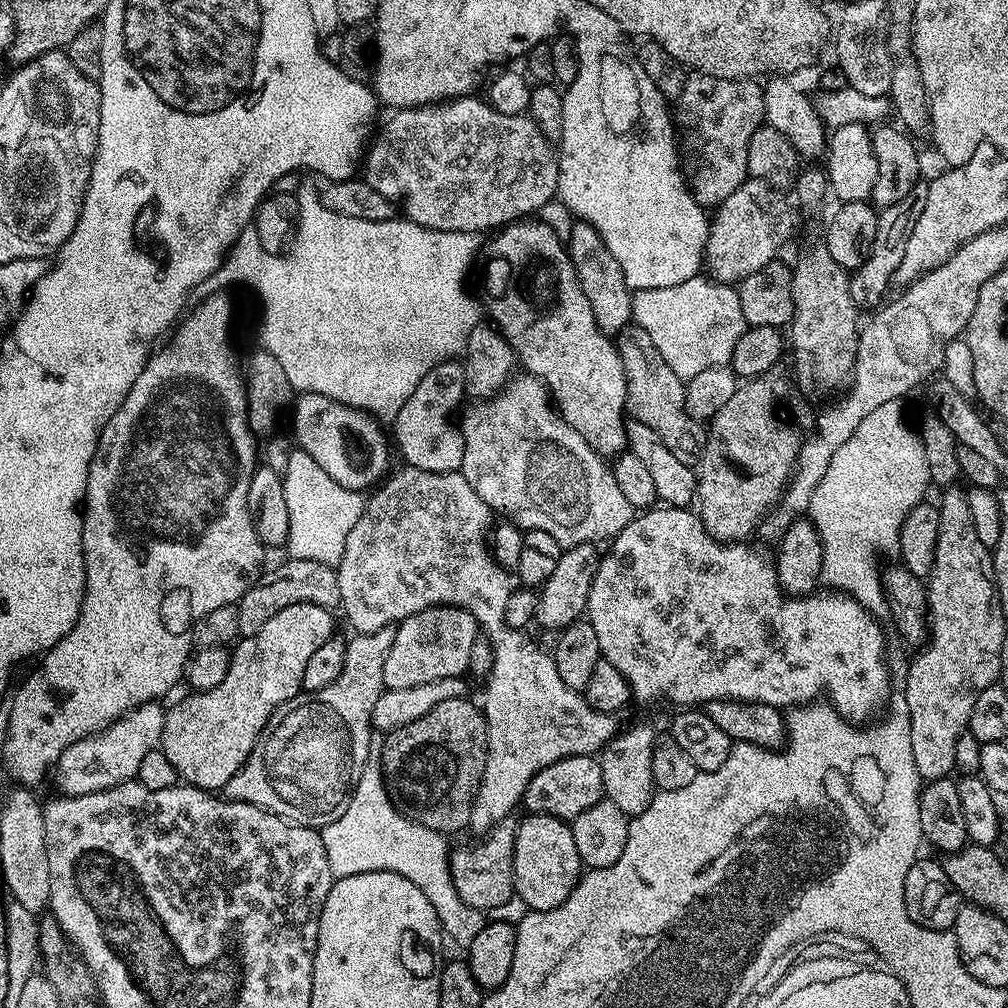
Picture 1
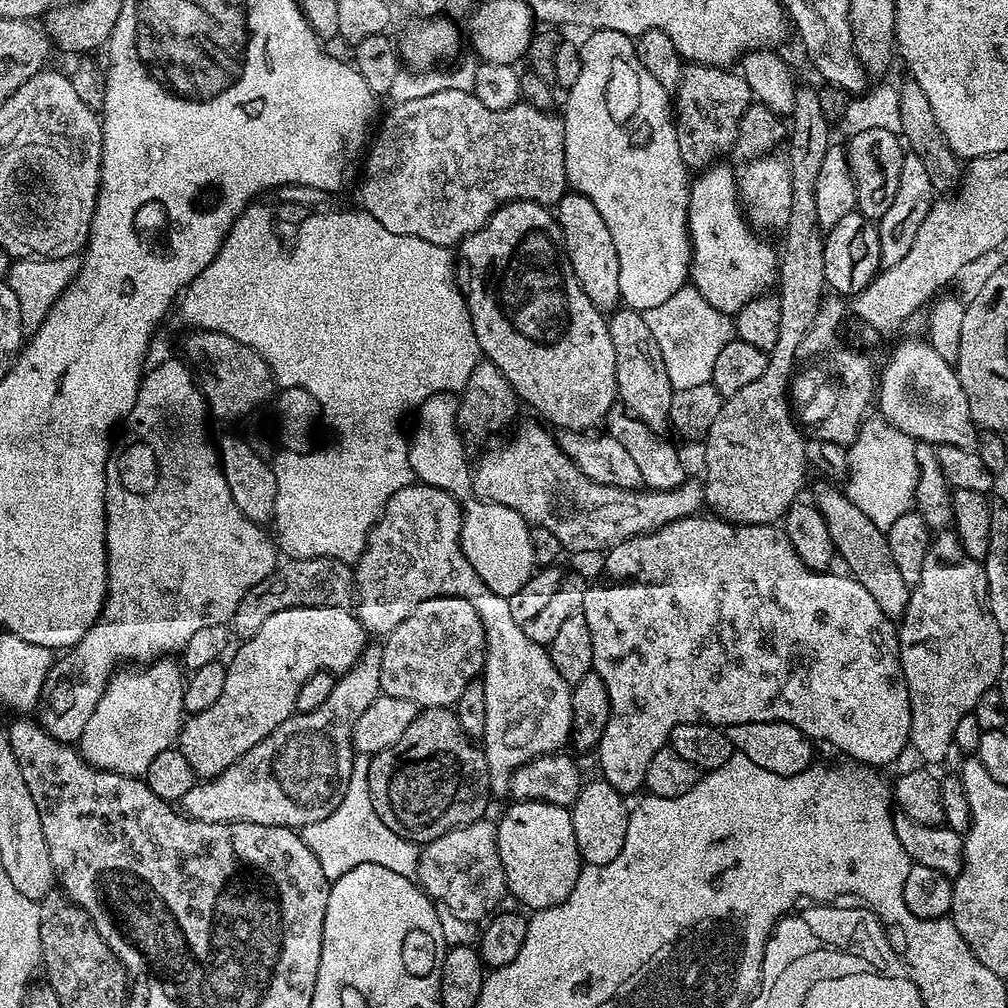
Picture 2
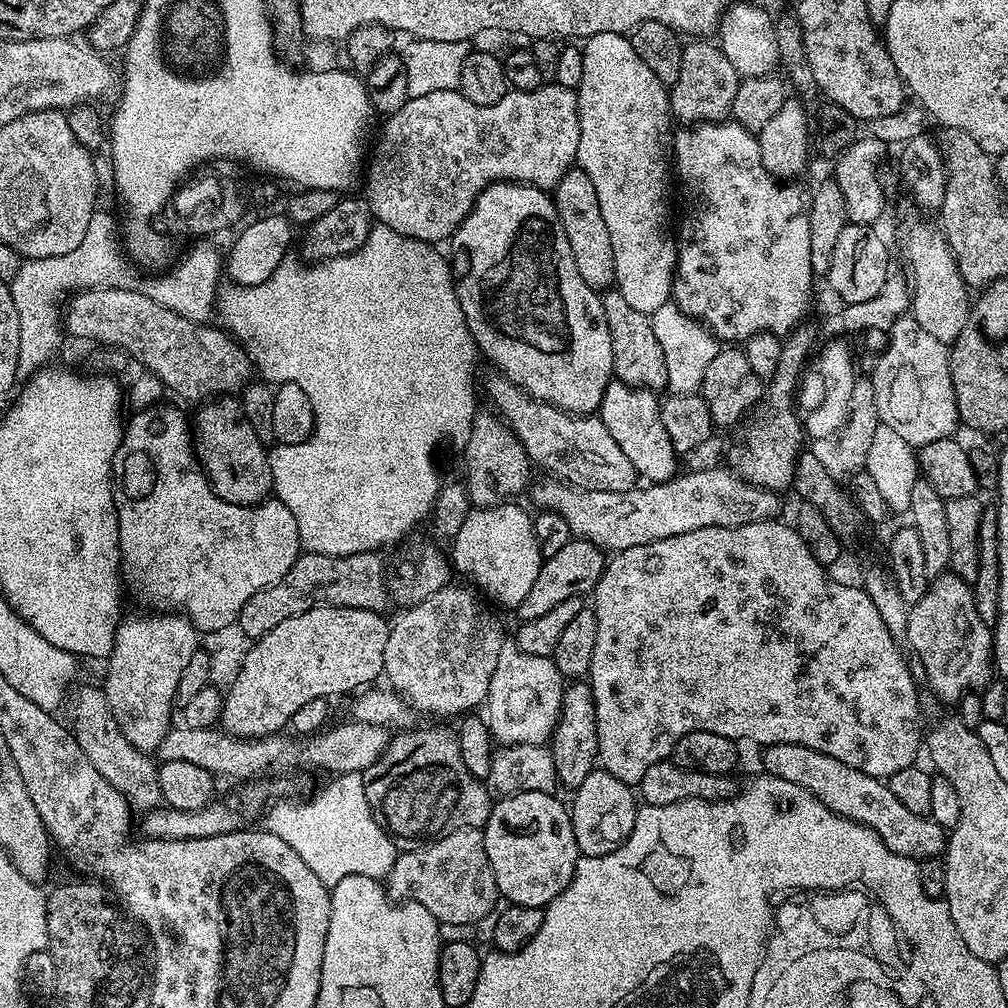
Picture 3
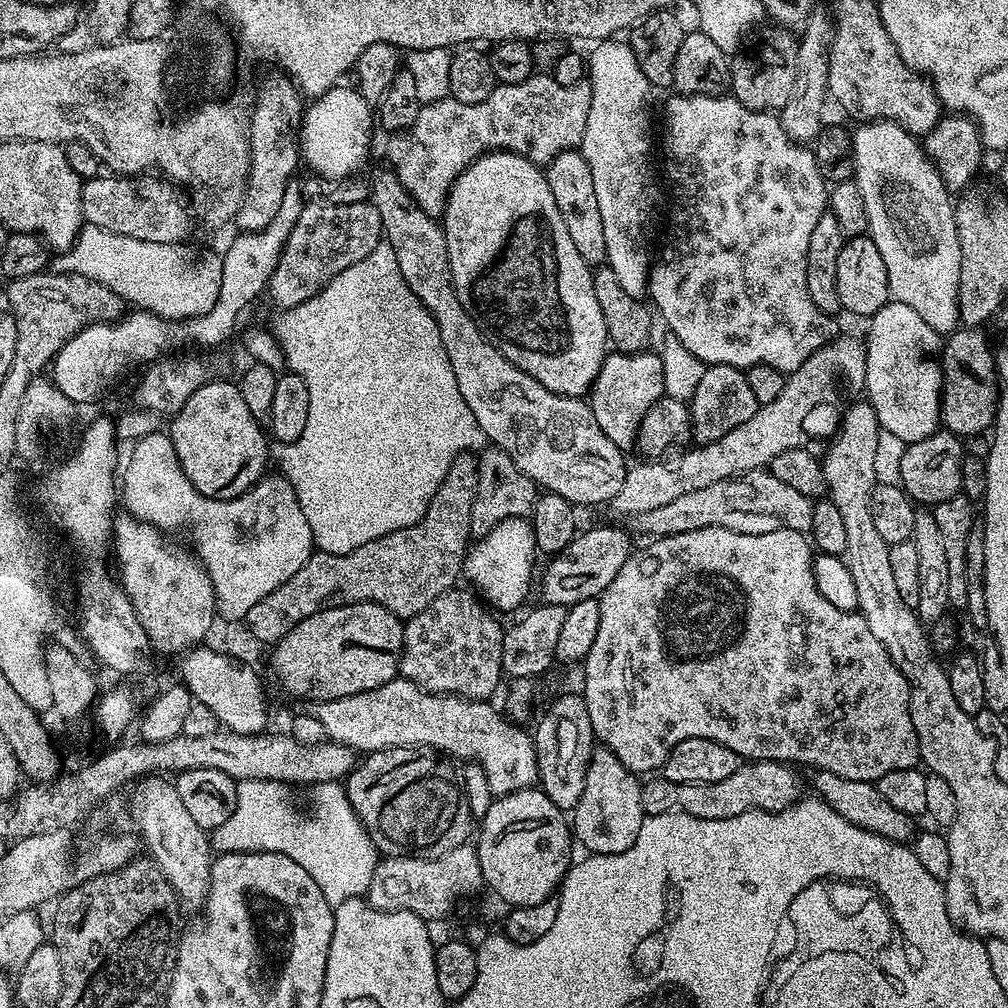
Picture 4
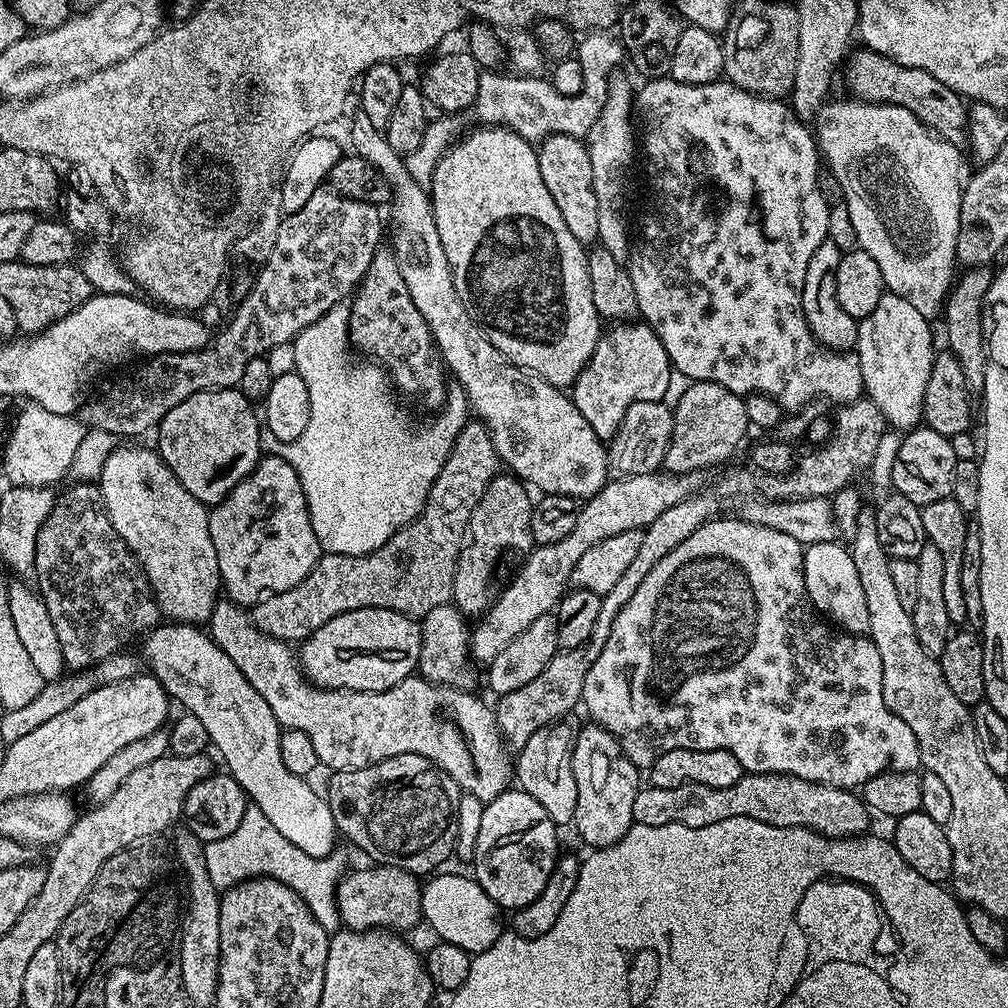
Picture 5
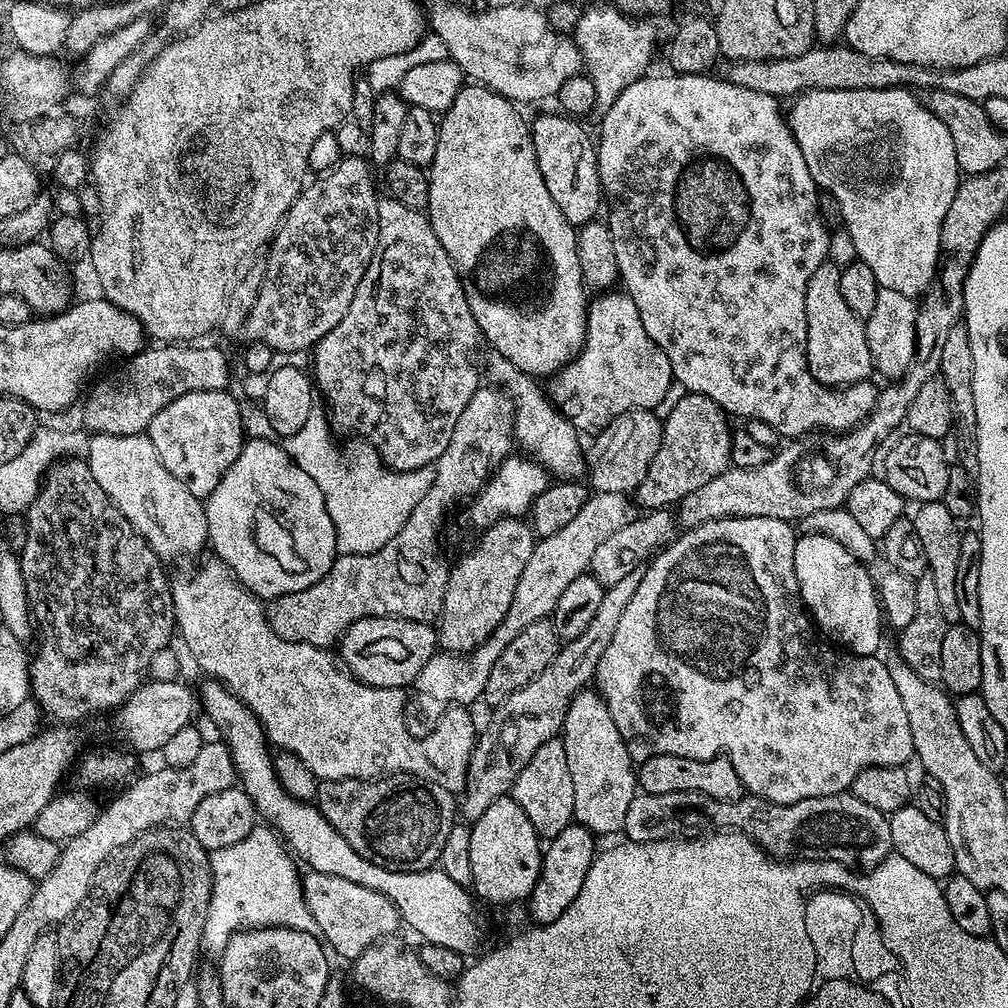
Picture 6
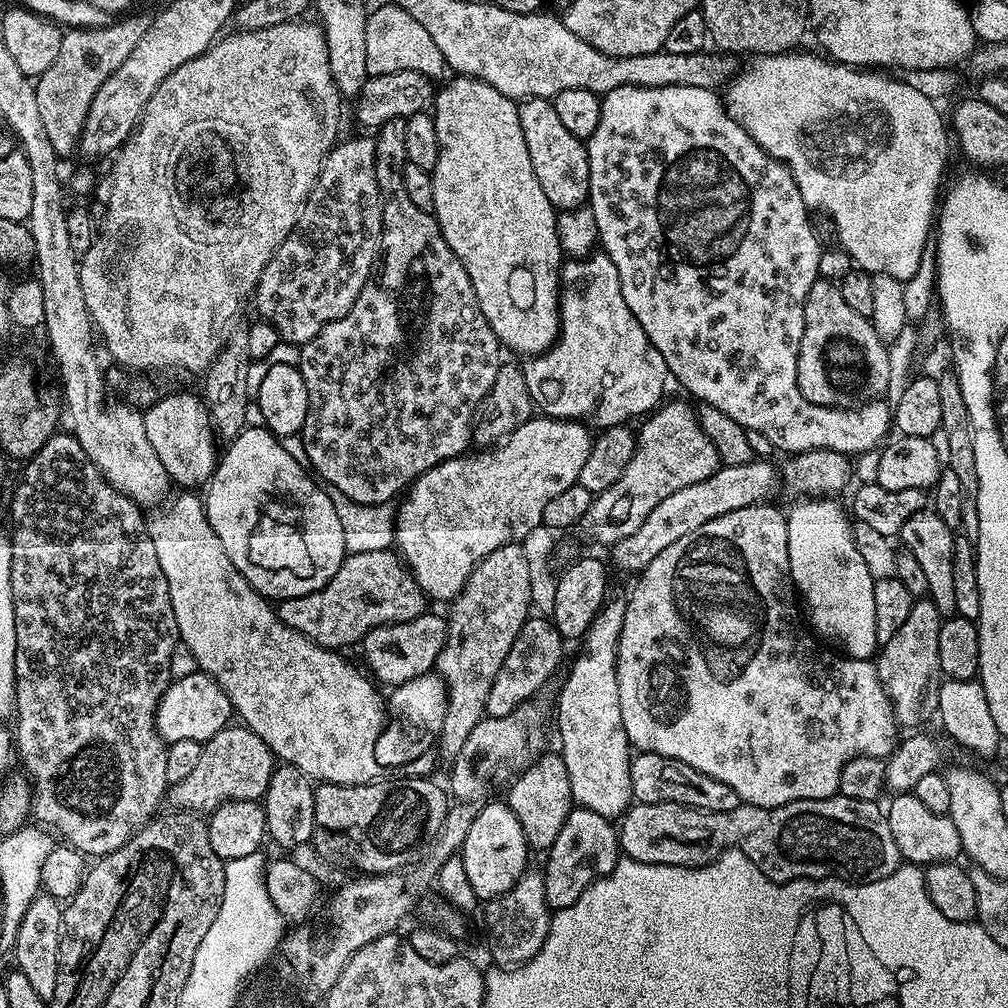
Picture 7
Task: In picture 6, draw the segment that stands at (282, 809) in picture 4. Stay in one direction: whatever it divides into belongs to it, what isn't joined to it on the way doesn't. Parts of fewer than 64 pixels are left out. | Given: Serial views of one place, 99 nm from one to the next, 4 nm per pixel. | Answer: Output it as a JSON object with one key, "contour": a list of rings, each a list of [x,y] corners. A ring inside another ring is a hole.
{"contour":[[[271,827],[252,828],[250,834],[246,834],[246,838],[242,838],[242,842],[234,842],[234,846],[226,846],[222,850],[211,852],[208,861],[212,871],[212,893],[202,937],[205,949],[209,948],[210,951],[216,952],[215,954],[223,953],[226,942],[233,934],[250,928],[275,926],[293,928],[299,932],[319,933],[318,922],[314,922],[314,914],[310,914],[304,901],[302,876],[299,871],[296,873],[297,861],[293,859],[289,849],[282,843],[281,837]]]}

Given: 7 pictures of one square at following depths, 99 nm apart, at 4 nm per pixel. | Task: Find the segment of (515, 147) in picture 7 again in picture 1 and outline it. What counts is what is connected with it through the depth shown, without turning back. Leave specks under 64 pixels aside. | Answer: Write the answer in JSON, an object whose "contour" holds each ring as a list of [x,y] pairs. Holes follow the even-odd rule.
{"contour":[[[521,218],[513,223],[504,225],[495,233],[492,241],[485,243],[482,248],[482,261],[484,260],[484,296],[482,295],[482,308],[486,313],[487,319],[491,321],[497,332],[504,336],[504,340],[512,347],[516,353],[516,359],[525,368],[529,375],[537,376],[543,384],[548,385],[548,394],[552,397],[552,403],[560,417],[564,419],[599,456],[605,458],[615,458],[627,449],[628,439],[626,438],[626,374],[622,370],[622,358],[618,354],[615,343],[604,335],[602,330],[598,330],[598,322],[594,322],[594,310],[590,310],[590,302],[586,294],[582,294],[582,286],[576,277],[576,267],[572,265],[572,259],[568,257],[568,249],[565,241],[557,234],[556,230],[548,224],[539,222],[534,218]]]}

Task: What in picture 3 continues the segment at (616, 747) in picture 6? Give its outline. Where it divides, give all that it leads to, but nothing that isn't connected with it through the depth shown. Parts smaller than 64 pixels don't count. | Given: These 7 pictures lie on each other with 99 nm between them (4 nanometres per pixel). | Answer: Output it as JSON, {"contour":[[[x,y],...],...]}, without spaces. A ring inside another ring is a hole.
{"contour":[[[597,766],[590,774],[586,774],[582,786],[575,788],[573,796],[576,797],[573,798],[572,804],[570,800],[570,811],[574,838],[581,856],[610,854],[627,842],[634,830],[634,818],[638,807],[637,797],[629,785],[618,782],[614,774]]]}

